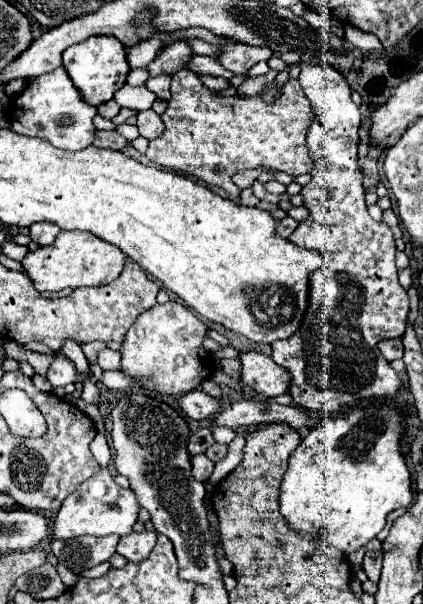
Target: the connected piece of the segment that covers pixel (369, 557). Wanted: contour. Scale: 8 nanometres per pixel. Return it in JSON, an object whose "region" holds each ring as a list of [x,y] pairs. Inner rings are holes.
{"region":[[[366,552],[362,566],[364,566],[364,572],[366,572],[368,580],[372,580],[372,582],[380,580],[380,570],[382,570],[380,562],[382,562],[382,554],[380,552]]]}

